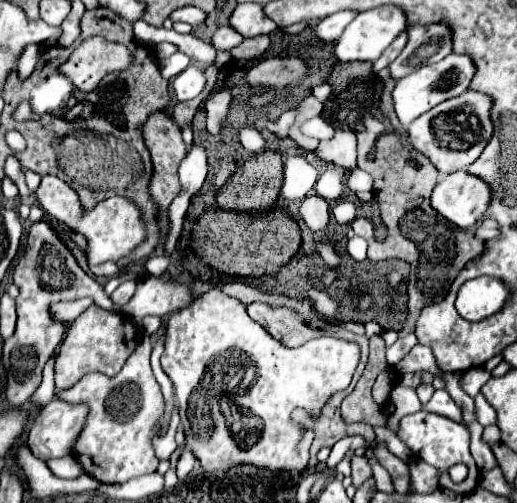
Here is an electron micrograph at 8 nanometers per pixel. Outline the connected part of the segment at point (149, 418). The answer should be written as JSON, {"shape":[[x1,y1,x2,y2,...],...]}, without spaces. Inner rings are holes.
{"shape":[[135,351,115,377,99,373,99,383,93,385,91,399,69,401,89,407,85,429,81,429,77,441,73,441,73,457,83,471,99,483,125,483,133,477,153,473,159,465,151,437,163,425,163,395,153,377,149,357,151,351]]}

